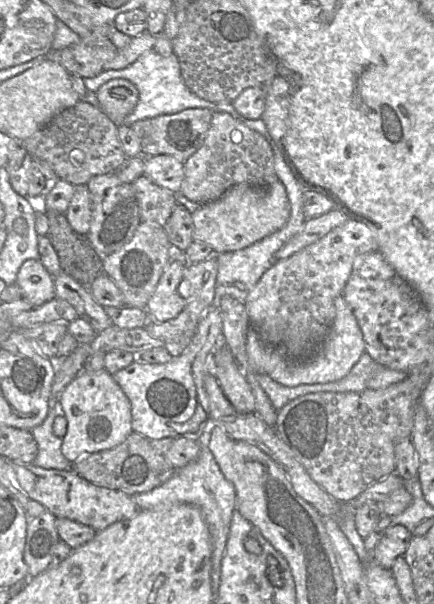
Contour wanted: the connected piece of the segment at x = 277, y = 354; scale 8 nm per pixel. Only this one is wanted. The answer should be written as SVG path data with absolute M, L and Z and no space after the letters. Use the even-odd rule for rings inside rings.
M343 295L336 297L335 318L325 339L310 359L297 360L286 356L279 348L265 343L258 333L249 327L246 352L250 370L266 374L285 386L300 384L328 383L345 377L365 352L365 341L360 326Z

